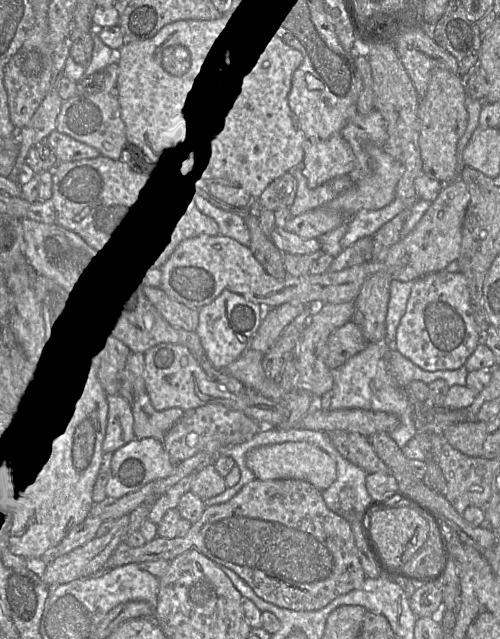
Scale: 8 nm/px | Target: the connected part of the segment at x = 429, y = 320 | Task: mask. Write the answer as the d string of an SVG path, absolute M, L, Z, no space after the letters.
M442 270L422 276L414 281L406 311L397 327L393 347L404 357L426 371L455 370L465 365L482 336L477 328L470 305L469 288L464 275Z

